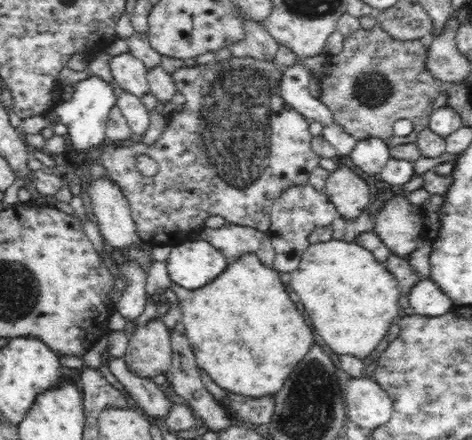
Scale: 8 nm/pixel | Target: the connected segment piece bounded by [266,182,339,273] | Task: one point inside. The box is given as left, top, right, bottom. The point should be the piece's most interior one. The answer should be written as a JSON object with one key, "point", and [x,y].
{"point":[300,209]}

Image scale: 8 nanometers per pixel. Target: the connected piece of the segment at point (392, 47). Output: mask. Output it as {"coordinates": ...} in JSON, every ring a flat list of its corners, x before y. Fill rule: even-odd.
{"coordinates":[[378,24,372,30,360,28,357,32,344,36,344,50,338,56,330,58,328,64,323,64,322,92,319,99,332,111,335,122,357,141,378,137,384,139,390,148,415,142,417,134,431,122,431,116,435,111,432,107,434,100,446,88,446,83,435,78,427,67,429,46,424,38,398,40,386,31,385,26],[402,118,414,124,412,132,404,137,397,136,392,130,394,122]]}

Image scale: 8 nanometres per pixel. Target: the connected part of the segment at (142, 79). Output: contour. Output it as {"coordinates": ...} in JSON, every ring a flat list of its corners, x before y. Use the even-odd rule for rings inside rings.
{"coordinates":[[127,51,113,56,109,62,111,75,124,91,142,97,149,92,148,67]]}

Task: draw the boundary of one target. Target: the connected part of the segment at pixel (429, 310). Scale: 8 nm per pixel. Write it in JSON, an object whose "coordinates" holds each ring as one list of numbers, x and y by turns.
{"coordinates":[[430,278,422,279,407,294,416,315,438,317,450,312,452,300]]}

